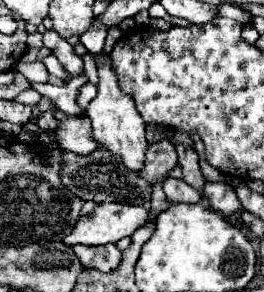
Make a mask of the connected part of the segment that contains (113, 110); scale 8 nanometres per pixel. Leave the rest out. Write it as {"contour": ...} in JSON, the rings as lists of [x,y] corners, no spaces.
{"contour":[[[98,55],[98,77],[100,77],[98,95],[90,101],[86,109],[86,115],[92,119],[92,139],[98,143],[100,149],[106,149],[114,153],[114,157],[122,159],[122,163],[130,171],[140,171],[145,162],[146,149],[148,149],[146,123],[136,111],[134,99],[118,89],[118,79],[112,73],[110,57],[106,55]]]}

